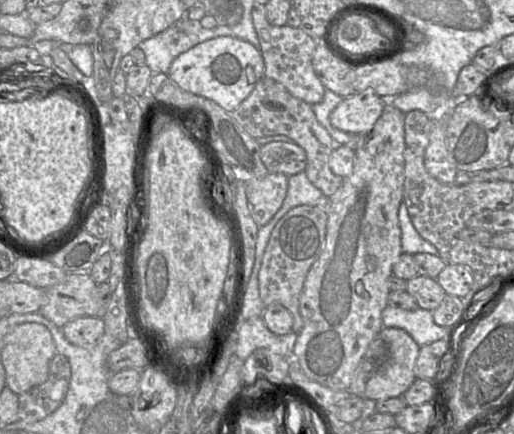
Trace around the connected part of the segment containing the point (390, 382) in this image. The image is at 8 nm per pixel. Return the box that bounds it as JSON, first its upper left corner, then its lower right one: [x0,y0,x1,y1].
[364,327,419,402]

